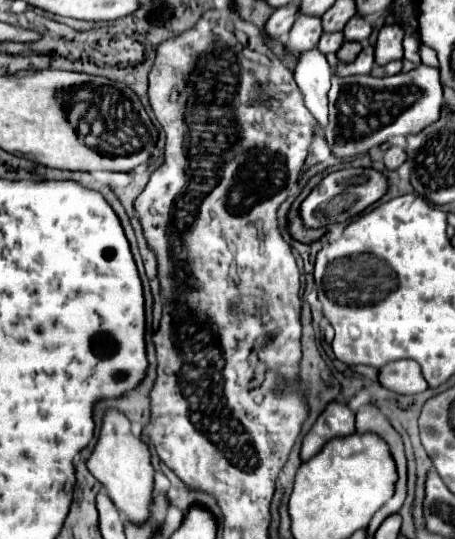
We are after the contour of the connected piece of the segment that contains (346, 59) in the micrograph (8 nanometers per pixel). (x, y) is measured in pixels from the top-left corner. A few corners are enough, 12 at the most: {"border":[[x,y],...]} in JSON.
{"border":[[344,42],[336,56],[342,64],[356,60],[360,42]]}

